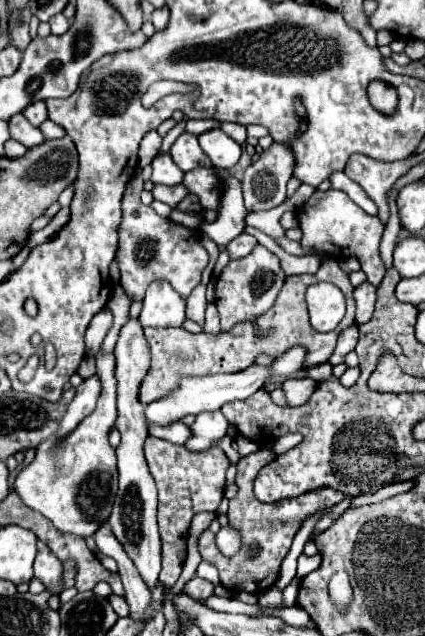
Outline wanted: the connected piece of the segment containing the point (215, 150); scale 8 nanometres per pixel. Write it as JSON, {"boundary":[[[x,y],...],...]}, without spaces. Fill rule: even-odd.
{"boundary":[[[213,129],[199,135],[199,143],[215,167],[231,169],[241,157],[241,145],[235,143],[221,129]]]}

